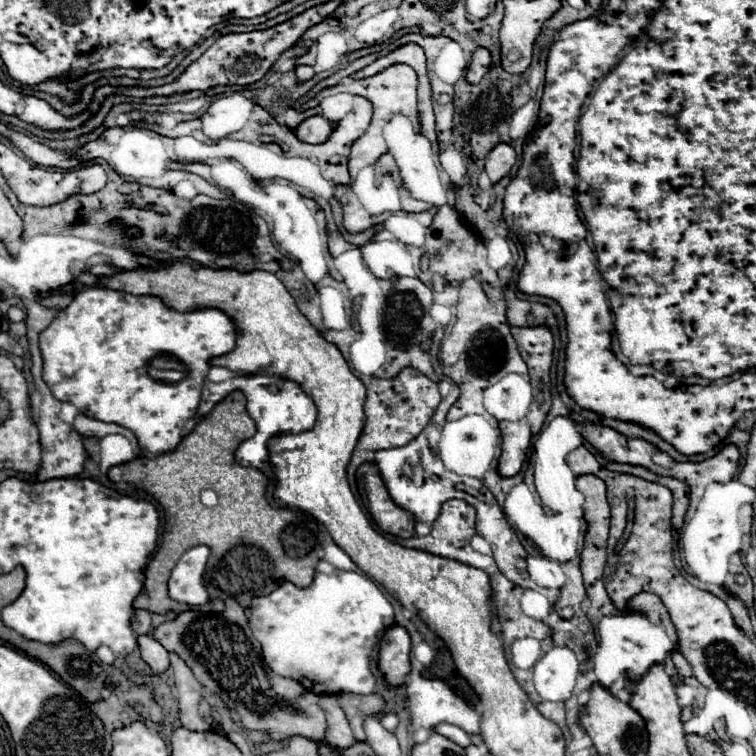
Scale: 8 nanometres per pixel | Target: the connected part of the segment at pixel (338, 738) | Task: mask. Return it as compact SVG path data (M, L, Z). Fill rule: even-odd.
M321 694L319 706L323 708L323 712L327 716L327 732L325 732L323 742L329 748L339 748L339 750L353 746L355 744L353 732L351 732L351 726L347 722L343 710L337 704L337 698L331 696L331 694Z

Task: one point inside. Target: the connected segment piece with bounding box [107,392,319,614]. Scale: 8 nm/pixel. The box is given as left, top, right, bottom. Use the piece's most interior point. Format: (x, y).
(254, 546)

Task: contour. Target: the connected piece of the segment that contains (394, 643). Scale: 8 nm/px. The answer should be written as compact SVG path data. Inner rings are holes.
M391 626L381 640L379 660L377 660L377 668L383 674L387 686L395 688L403 684L403 678L411 670L409 650L411 650L411 640L407 630L401 626Z

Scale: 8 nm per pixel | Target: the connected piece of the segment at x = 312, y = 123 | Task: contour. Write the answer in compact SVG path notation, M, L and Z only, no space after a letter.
M311 116L295 128L297 138L307 144L323 144L331 132L333 128L325 116Z

